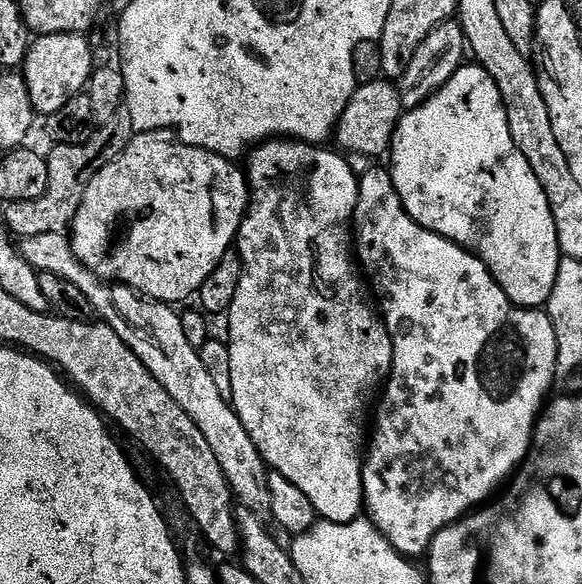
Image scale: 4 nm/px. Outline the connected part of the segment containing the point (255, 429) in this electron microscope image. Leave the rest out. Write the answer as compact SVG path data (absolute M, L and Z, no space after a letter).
M270 139L262 141L248 154L249 212L243 219L235 242L235 252L241 256L245 274L243 279L239 279L235 299L227 314L229 320L227 344L231 359L231 391L228 396L231 398L234 411L250 433L255 447L260 451L268 468L274 473L283 475L283 479L295 483L295 487L299 487L299 491L303 491L303 495L311 499L311 507L315 507L318 518L342 525L358 520L363 513L361 466L363 450L367 445L367 422L371 417L371 406L382 388L383 379L388 378L393 369L393 340L378 306L370 298L370 302L365 298L366 286L363 284L358 262L355 260L353 212L359 195L358 174L356 172L353 174L352 167L344 161L346 158L340 152L332 153L325 148L329 147L300 139Z

